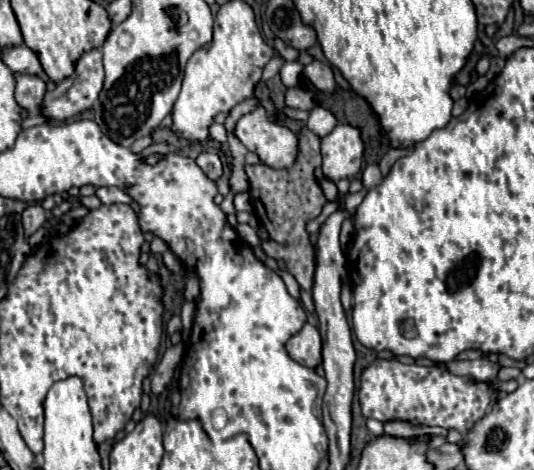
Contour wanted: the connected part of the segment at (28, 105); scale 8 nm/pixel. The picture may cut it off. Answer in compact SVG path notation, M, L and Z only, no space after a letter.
M16 75L16 101L30 115L40 113L40 101L44 99L46 83L36 75Z

